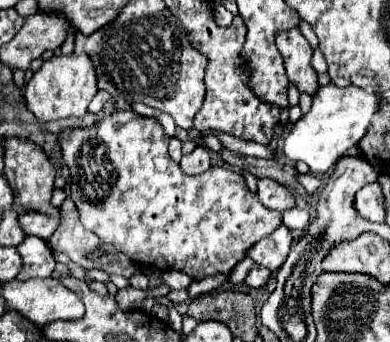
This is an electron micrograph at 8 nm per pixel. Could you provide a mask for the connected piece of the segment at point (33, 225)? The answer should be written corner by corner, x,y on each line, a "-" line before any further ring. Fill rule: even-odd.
24,213
18,217
18,223
20,223
20,229
26,233
26,235
36,235
40,239
48,239
56,227
58,227
58,221
56,219
50,219
46,215
40,215
40,213

